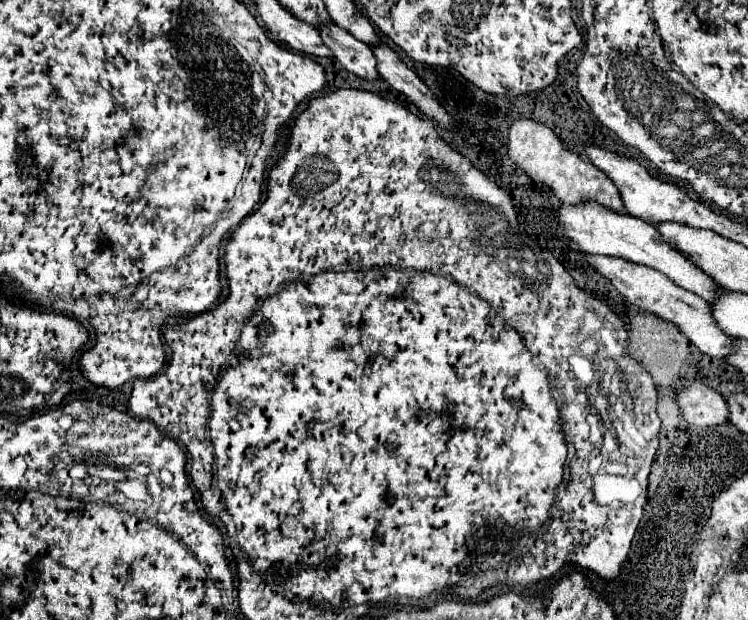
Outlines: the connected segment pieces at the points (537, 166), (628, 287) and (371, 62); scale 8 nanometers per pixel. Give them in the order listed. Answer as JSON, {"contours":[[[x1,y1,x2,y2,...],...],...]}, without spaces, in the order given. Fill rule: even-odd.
{"contours":[[[515,119,509,127,509,157,533,181,551,187,553,193,565,203,579,203,591,199,603,203,605,207,617,213,625,213,621,195,617,193,613,181,605,173,601,173,601,169,597,169,587,157,569,151,565,143,561,143,559,137,553,133,553,129,545,123,539,123,535,119]],[[581,253,581,257,595,271,599,271,603,277,613,281,613,287,629,303,633,303,639,309,645,309,649,313,655,313,665,321,675,323,701,353,709,355,713,359,723,359,731,351,729,341,725,341,725,333,717,327,715,319,711,317,709,303,701,301,701,297,697,297,695,293,689,293,689,291,673,285,673,281,669,281,669,277,665,277,663,273,657,273,655,269,649,269,647,265,633,265,633,261,621,261,621,257,605,257,605,255,591,255,591,253]],[[329,21,329,25,321,25,319,31,325,45,333,51,335,59,351,73,363,77,363,79,377,79,379,73,375,69,375,57,371,53,371,47,357,41,349,31,341,29,335,21]]]}

